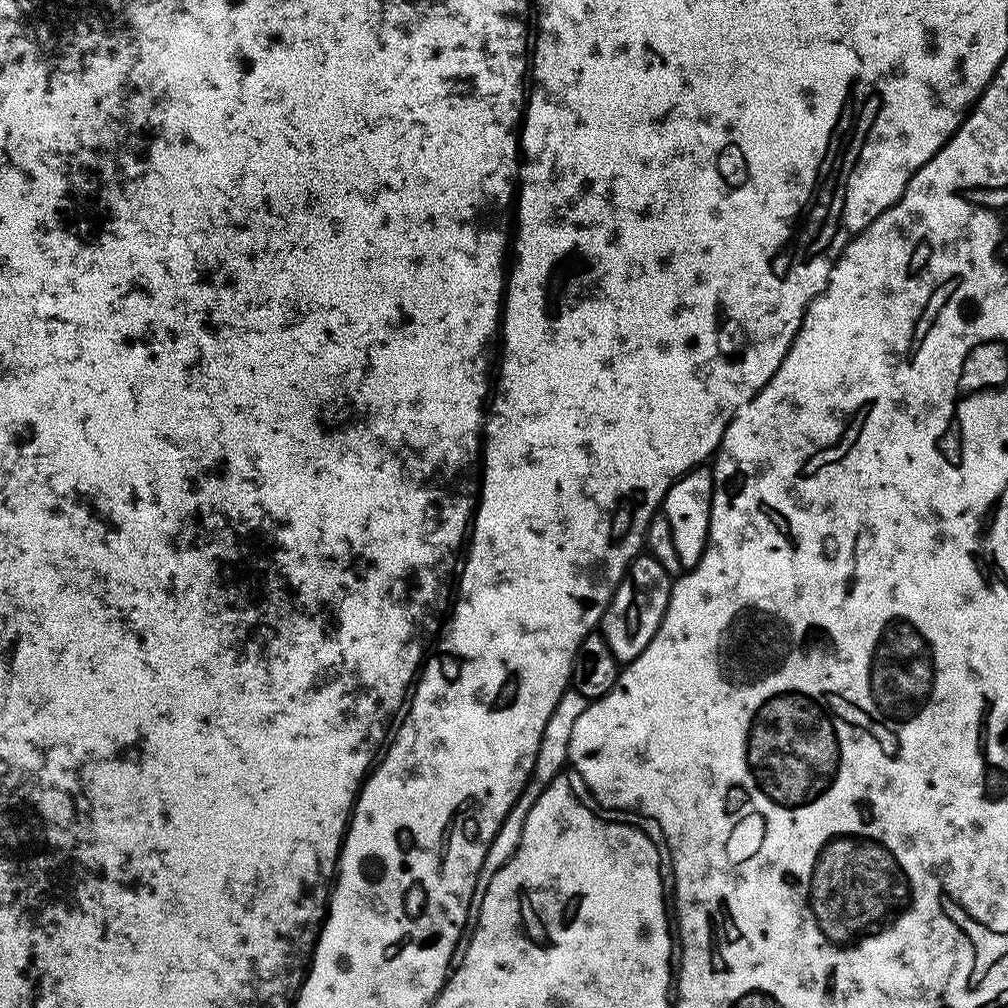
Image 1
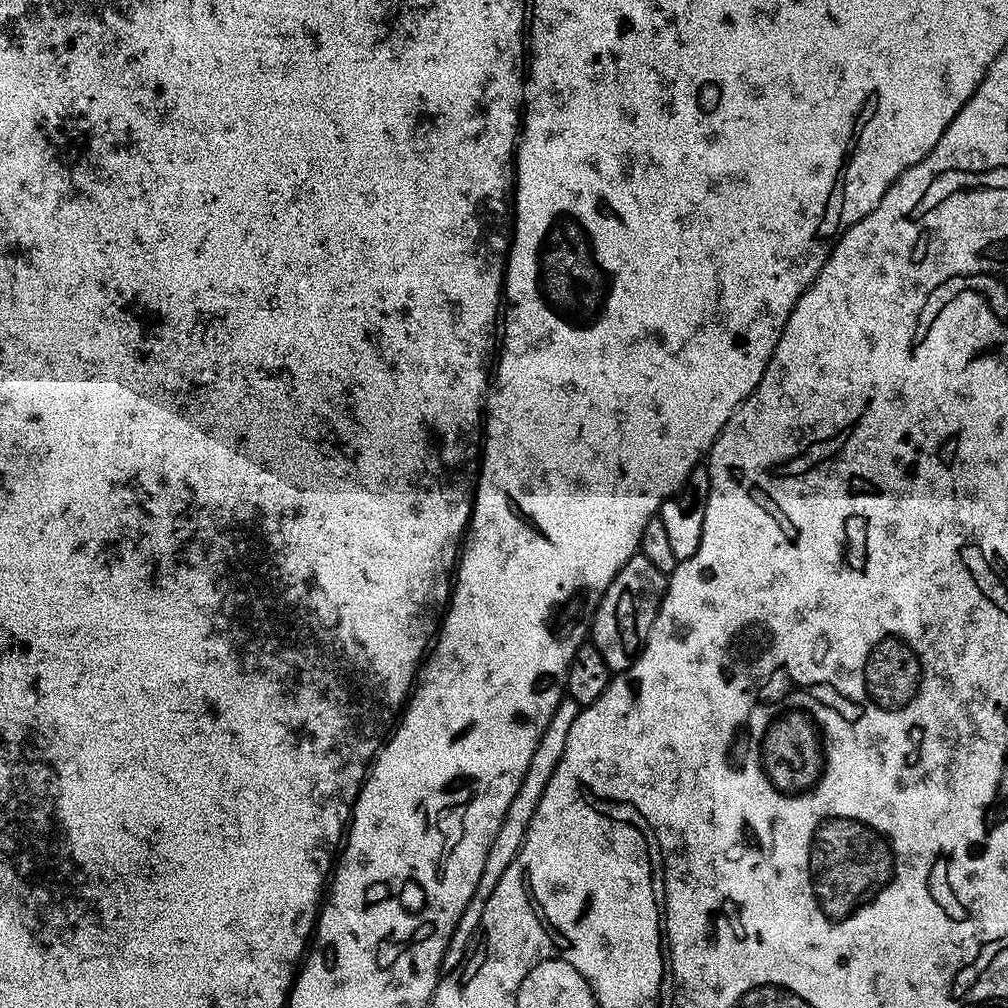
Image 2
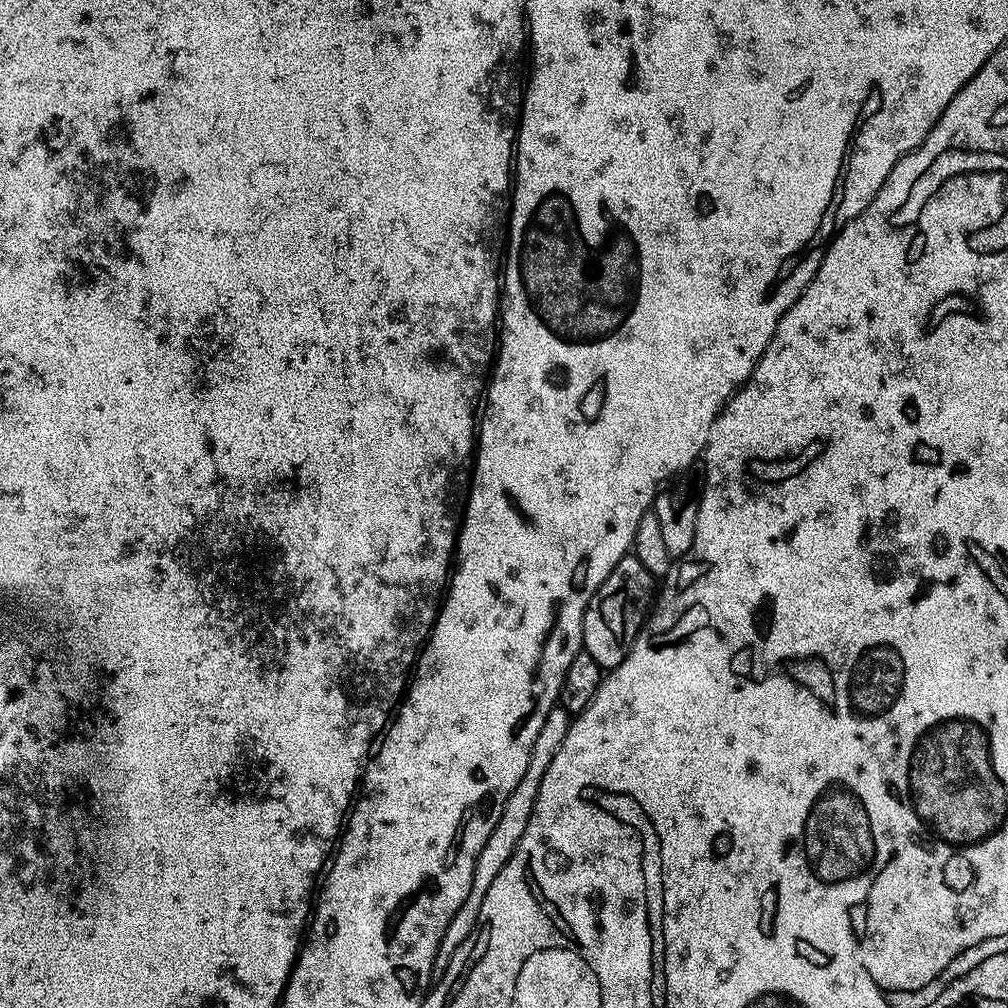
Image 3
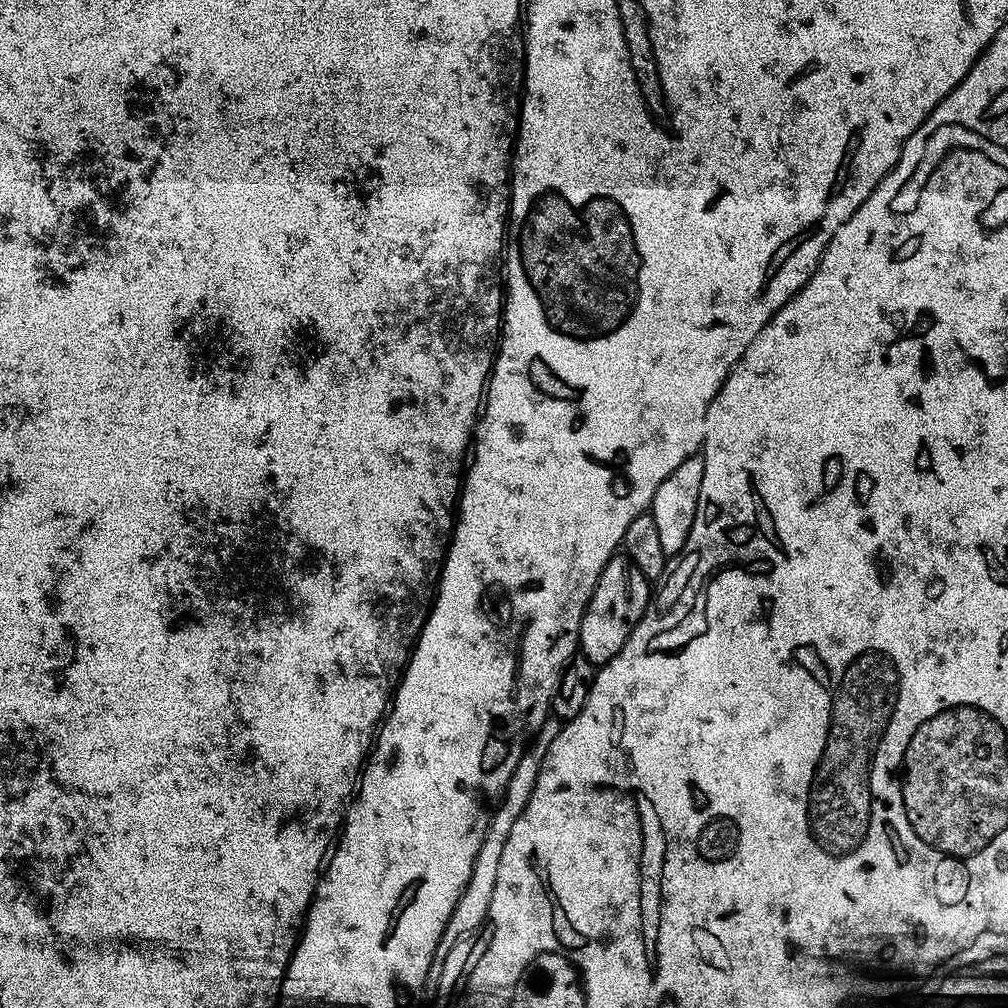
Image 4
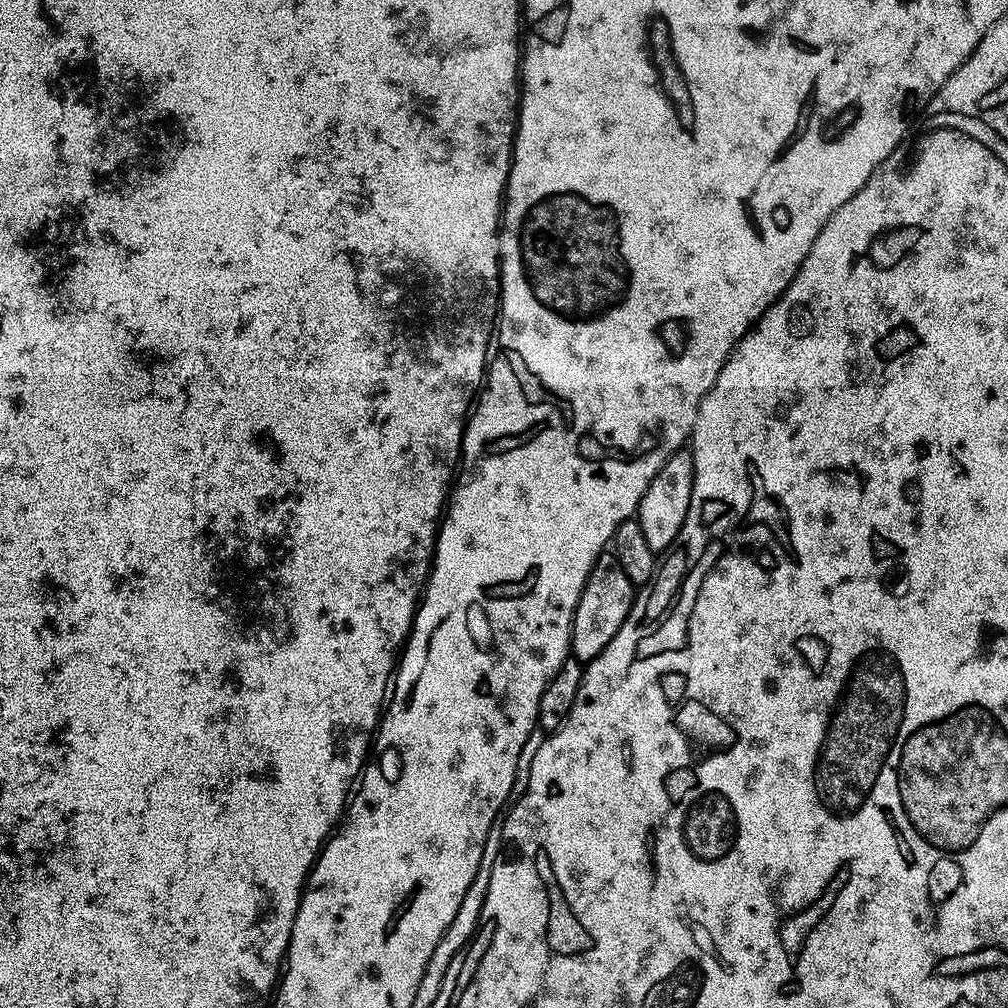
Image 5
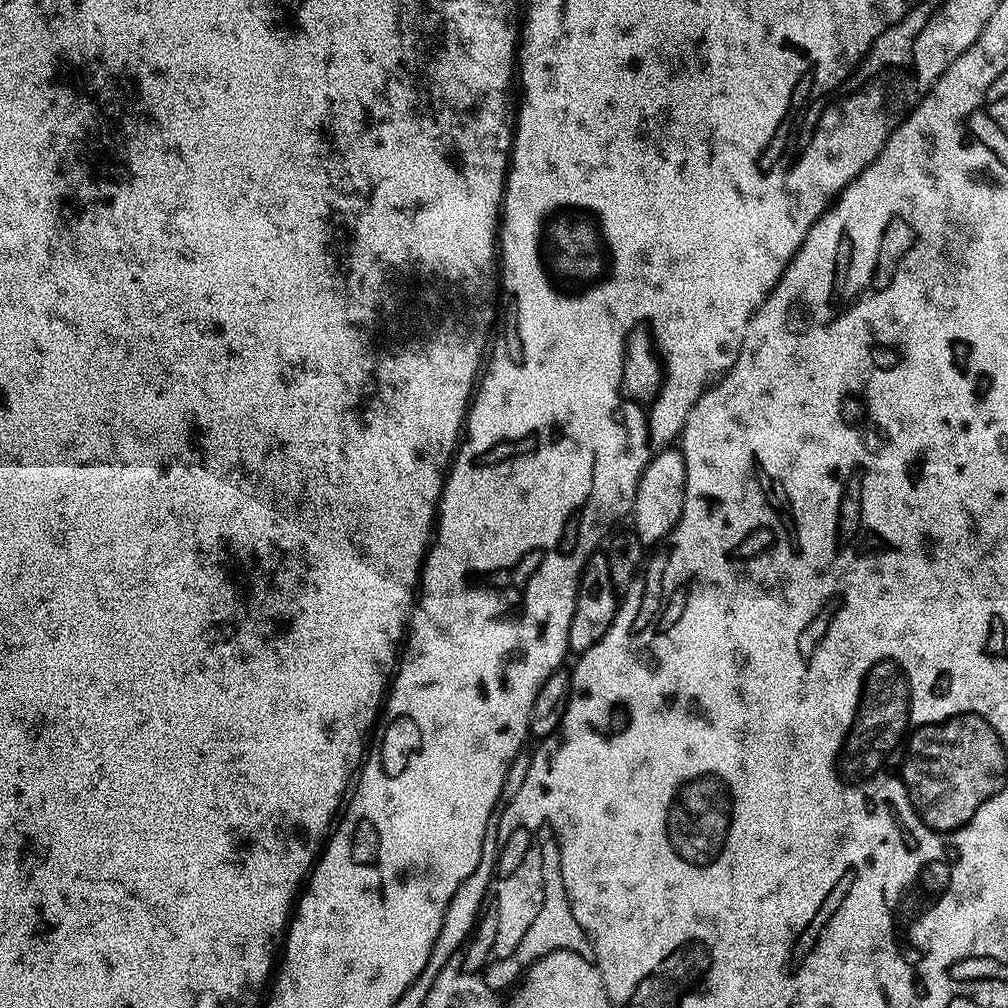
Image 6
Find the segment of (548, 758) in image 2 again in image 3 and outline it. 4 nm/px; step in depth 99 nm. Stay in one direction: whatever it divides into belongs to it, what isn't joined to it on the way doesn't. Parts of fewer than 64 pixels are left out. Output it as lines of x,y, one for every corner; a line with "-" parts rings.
530,766
526,770
526,774
522,774
522,782
518,786
514,786
510,798
504,803
504,809
500,812
500,817
490,834
490,838
486,838
486,846
482,846
482,850
476,855
471,892
467,895
466,902
456,911
450,926
447,927
446,934
443,935
442,942
439,944
438,954
435,955
435,962
432,967
433,981
438,982
445,976
449,963
459,953
461,945
467,943
475,933
480,919
482,902
489,892
490,886
493,885
494,878
501,872
502,866
506,866
513,850
518,846
518,842
526,830
526,822
530,822
530,814
536,805
538,786
542,782
543,773
543,767

